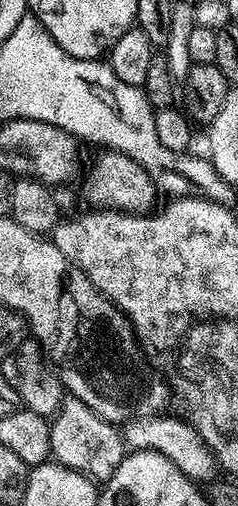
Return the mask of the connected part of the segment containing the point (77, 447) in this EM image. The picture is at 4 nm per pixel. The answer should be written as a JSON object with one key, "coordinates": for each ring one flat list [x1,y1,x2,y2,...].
{"coordinates":[[63,398,62,408,50,424,50,453,57,462,89,479,105,481,116,473,127,451,122,432,115,424,97,415,84,401]]}

